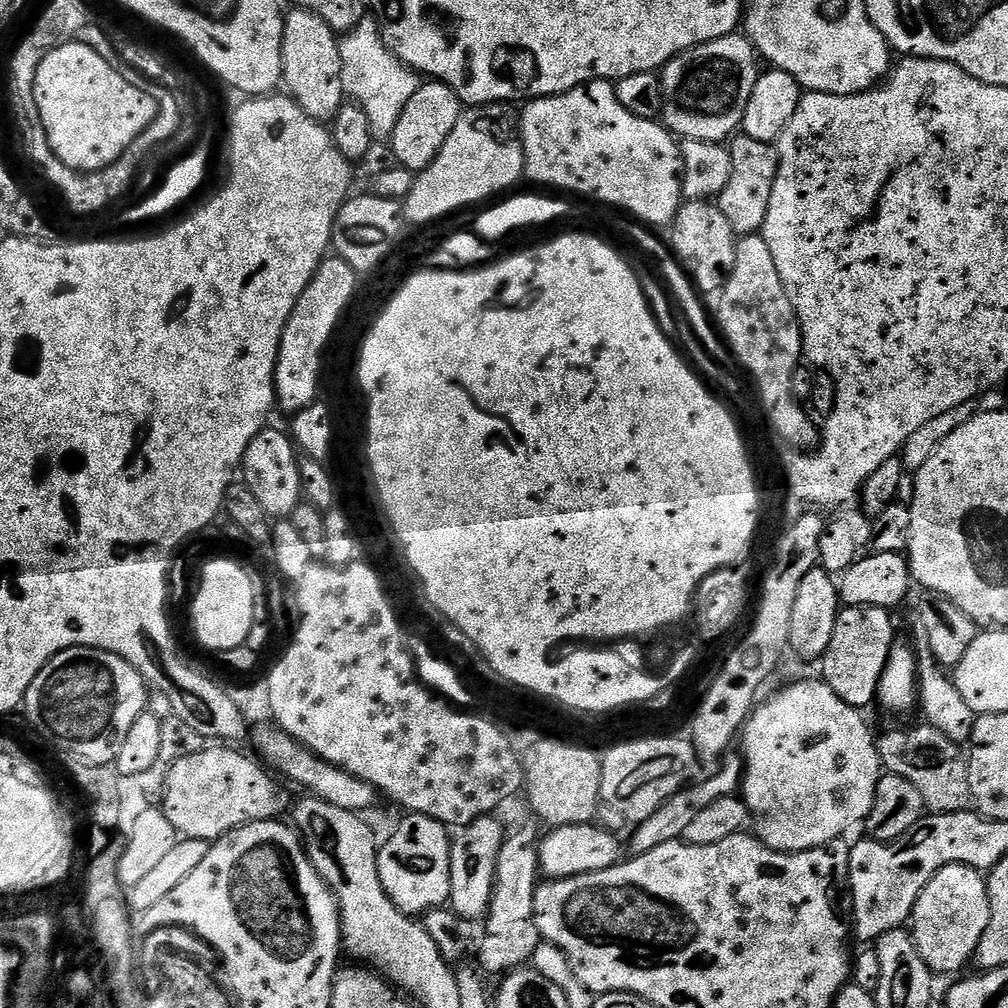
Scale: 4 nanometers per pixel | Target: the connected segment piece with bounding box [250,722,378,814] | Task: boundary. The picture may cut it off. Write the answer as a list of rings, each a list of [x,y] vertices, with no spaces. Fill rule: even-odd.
[[[275,723],[260,724],[251,729],[250,741],[256,746],[255,755],[269,769],[277,773],[282,772],[288,779],[305,788],[304,792],[309,797],[316,797],[322,802],[328,802],[339,809],[361,813],[377,803],[378,793],[362,778],[326,762],[318,754],[311,752],[305,744],[298,743],[290,734],[276,727]]]

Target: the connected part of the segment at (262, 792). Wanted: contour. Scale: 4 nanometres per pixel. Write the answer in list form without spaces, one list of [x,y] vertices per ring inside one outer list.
[[[205,746],[200,752],[182,758],[169,767],[165,779],[165,794],[162,803],[166,818],[174,825],[174,830],[181,837],[189,840],[219,840],[230,830],[246,826],[259,820],[274,820],[283,817],[284,792],[277,777],[259,759],[251,755],[243,756],[235,752],[232,746]]]

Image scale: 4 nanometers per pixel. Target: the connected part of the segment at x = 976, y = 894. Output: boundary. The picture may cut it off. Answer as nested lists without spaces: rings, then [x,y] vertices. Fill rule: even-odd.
[[[951,864],[930,878],[922,890],[918,902],[912,911],[910,935],[916,944],[918,954],[928,963],[933,973],[956,972],[964,968],[975,957],[976,947],[990,920],[990,900],[988,898],[988,881],[977,869],[969,864]]]

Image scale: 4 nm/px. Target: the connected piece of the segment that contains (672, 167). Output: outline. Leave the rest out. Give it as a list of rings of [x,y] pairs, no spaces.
[[[591,80],[589,84],[579,84],[577,88],[557,96],[529,100],[523,108],[518,126],[527,133],[528,169],[537,180],[596,192],[608,200],[635,209],[648,220],[669,220],[669,216],[674,216],[680,209],[684,153],[677,137],[663,123],[630,114],[630,110],[618,102],[616,89],[609,81]]]

